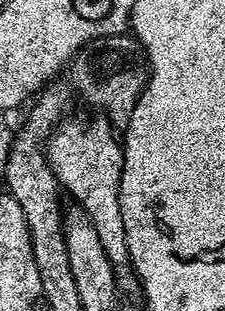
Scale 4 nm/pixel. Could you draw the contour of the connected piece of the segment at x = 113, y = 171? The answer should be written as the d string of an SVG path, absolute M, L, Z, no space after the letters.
M109 120L94 121L91 125L80 125L70 123L66 129L55 128L51 132L44 145L46 161L51 169L55 170L57 176L64 184L64 189L75 197L77 204L85 209L86 214L92 218L96 231L102 238L102 246L108 255L108 259L115 267L129 266L130 251L128 249L128 235L124 229L124 215L120 211L120 183L122 182L122 168L124 167L124 155L122 154L123 142L114 134L115 126Z

